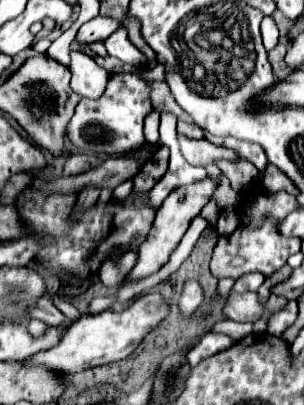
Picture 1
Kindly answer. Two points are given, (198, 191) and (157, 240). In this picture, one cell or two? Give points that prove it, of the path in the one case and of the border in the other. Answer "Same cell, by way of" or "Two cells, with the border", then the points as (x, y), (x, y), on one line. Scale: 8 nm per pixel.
Same cell, by way of (179, 217)

